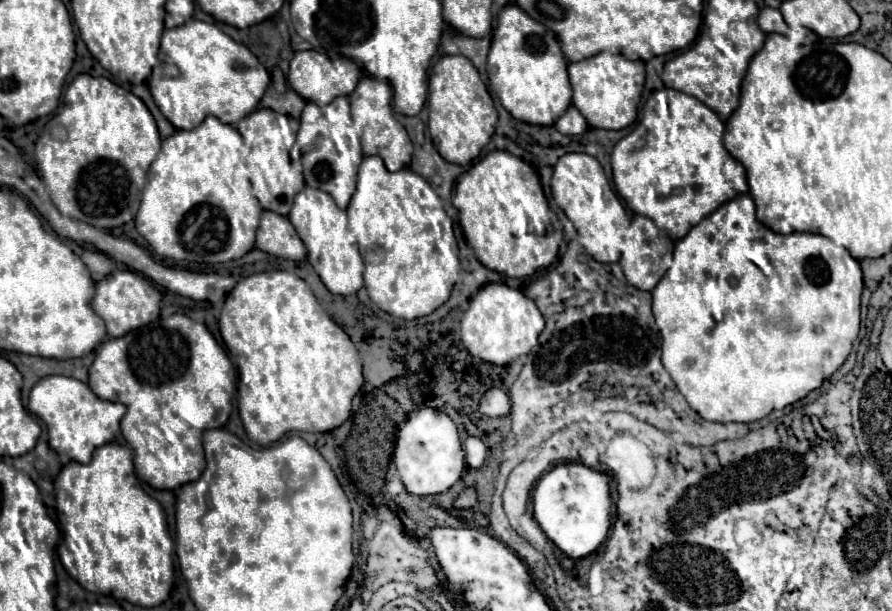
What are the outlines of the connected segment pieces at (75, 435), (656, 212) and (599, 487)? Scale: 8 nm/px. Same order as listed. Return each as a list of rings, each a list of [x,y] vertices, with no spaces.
[[[46,376],[36,382],[28,398],[28,410],[36,414],[48,428],[48,444],[68,460],[88,464],[94,448],[114,442],[126,406],[120,402],[100,400],[88,384],[68,376]]]
[[[666,90],[670,100],[670,122],[678,130],[650,130],[652,126],[664,124],[664,110],[662,108],[646,108],[642,120],[638,122],[636,130],[624,136],[611,153],[612,182],[617,194],[624,198],[626,206],[640,216],[648,216],[662,232],[666,232],[672,240],[682,240],[692,226],[696,226],[706,214],[712,214],[722,202],[748,192],[746,186],[746,172],[744,166],[730,156],[724,148],[724,122],[700,100],[688,96],[678,90]]]
[[[560,464],[540,478],[532,494],[534,518],[544,534],[570,558],[592,554],[610,530],[610,476],[584,464]]]

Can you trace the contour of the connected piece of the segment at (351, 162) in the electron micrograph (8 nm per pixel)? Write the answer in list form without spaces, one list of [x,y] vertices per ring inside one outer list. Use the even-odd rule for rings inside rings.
[[[340,96],[332,104],[323,107],[316,106],[314,102],[308,102],[306,108],[302,110],[302,118],[291,117],[291,119],[297,129],[295,132],[296,144],[302,150],[304,180],[306,180],[306,184],[310,188],[326,190],[334,198],[338,208],[346,208],[350,198],[352,198],[352,194],[354,194],[354,190],[356,190],[356,172],[358,172],[358,166],[360,166],[360,162],[366,156],[362,152],[362,140],[358,138],[358,135],[360,137],[360,130],[356,130],[354,120],[350,116],[348,97]],[[336,162],[338,162],[338,168],[336,168]]]

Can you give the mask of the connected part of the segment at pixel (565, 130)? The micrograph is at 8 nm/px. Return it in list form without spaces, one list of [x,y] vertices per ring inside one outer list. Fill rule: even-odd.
[[[570,106],[558,120],[556,120],[556,124],[554,124],[562,134],[566,134],[566,136],[574,136],[574,134],[582,134],[586,128],[588,128],[588,124],[586,124],[586,120],[582,118],[582,114],[574,108],[574,106]]]

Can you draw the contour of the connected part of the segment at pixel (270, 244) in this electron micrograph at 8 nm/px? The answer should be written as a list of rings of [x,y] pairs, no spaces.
[[[274,212],[262,214],[256,248],[286,260],[302,260],[306,256],[306,246],[298,238],[290,220]]]

